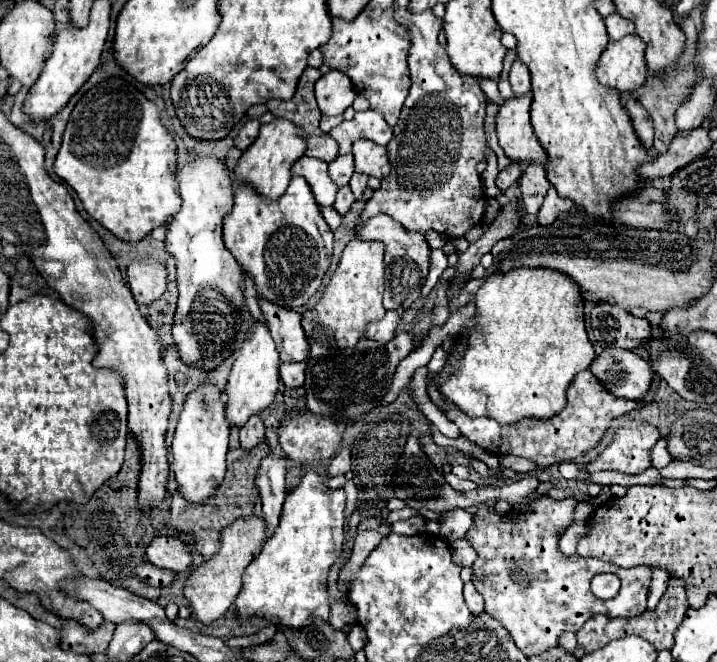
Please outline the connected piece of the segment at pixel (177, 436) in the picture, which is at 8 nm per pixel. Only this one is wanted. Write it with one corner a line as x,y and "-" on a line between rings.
200,384
196,392
188,394
172,440
172,472
178,492
194,504
206,504
226,474
226,452
230,426
224,416
224,396
216,386

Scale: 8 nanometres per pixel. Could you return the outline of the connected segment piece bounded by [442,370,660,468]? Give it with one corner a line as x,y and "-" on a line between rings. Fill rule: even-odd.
582,370
578,376
574,376
572,384
568,386
568,404
564,406
564,410
556,416
552,416
552,420
520,420
520,424
496,424
496,420
492,418
470,418
464,412
460,412
460,408
456,408
456,404
446,402
444,406
444,414
450,422
454,422
460,428
460,434
464,438
468,438
472,444
480,446
484,452
494,454
494,456
506,456
506,454
514,454
514,456
522,456
528,460
538,462
540,468
548,468
552,464
560,464
560,462
570,462
574,458
584,456
586,452
590,452
592,448
596,448
602,440
602,436
606,434
606,430
610,428
610,422
614,418
632,414
644,406
648,406
650,402
654,402
654,396
658,392
658,376
654,374
652,378
652,388
644,394
644,400
620,400
616,396
612,396
598,380
596,376
592,376
590,370

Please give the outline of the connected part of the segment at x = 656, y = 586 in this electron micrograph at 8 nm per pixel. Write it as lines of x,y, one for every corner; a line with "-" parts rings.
652,566
652,580
648,593
647,610
654,610
668,586
669,574
659,566

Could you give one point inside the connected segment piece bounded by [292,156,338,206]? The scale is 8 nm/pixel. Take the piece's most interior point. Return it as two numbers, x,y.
315,172

